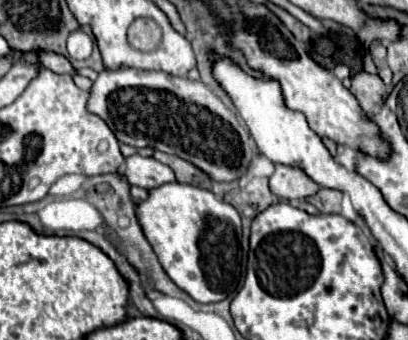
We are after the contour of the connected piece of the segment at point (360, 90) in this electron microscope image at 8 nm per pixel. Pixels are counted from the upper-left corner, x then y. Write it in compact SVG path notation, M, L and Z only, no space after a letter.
M365 71L351 77L349 91L357 97L361 107L375 107L377 103L383 103L387 91L379 75L369 75Z

